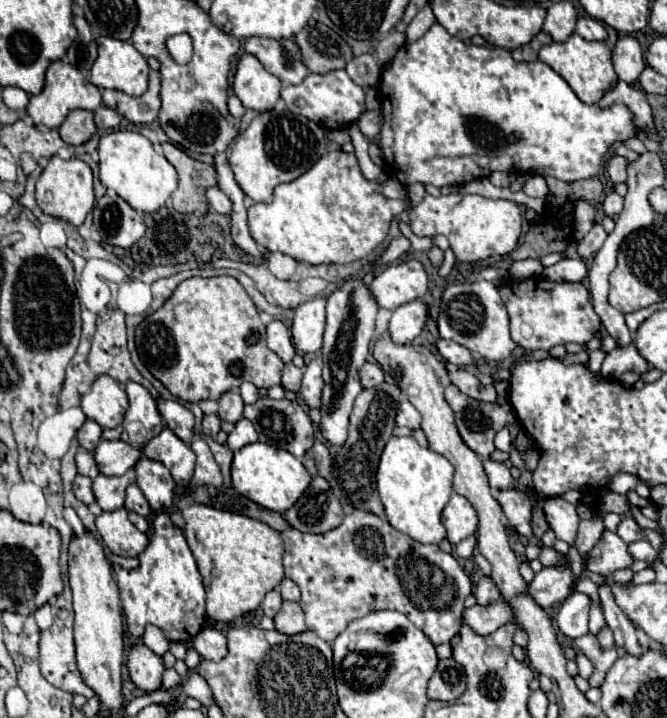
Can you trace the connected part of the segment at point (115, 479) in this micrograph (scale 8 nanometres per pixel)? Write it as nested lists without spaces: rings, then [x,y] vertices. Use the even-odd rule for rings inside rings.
[[[127,470],[123,476],[103,476],[99,474],[93,480],[93,494],[97,504],[105,512],[113,512],[125,502],[125,488],[135,482],[135,470]]]

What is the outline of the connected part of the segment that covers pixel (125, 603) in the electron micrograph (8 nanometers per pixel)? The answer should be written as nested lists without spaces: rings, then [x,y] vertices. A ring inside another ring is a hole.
[[[155,512],[151,524],[151,540],[147,548],[137,556],[139,568],[125,570],[119,564],[113,566],[115,580],[121,590],[121,608],[127,622],[127,630],[133,638],[143,638],[145,626],[157,626],[171,642],[189,642],[205,626],[205,588],[197,570],[195,558],[185,542],[183,530],[171,522],[169,512]]]

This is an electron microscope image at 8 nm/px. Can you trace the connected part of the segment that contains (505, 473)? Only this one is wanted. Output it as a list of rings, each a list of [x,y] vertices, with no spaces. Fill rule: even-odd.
[[[487,458],[487,460],[483,460],[483,466],[485,466],[485,474],[489,478],[491,488],[495,488],[495,490],[514,488],[515,481],[510,469],[503,462],[497,462],[497,460]]]

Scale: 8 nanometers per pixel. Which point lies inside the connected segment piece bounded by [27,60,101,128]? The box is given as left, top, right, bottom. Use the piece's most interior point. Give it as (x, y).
(67, 89)

